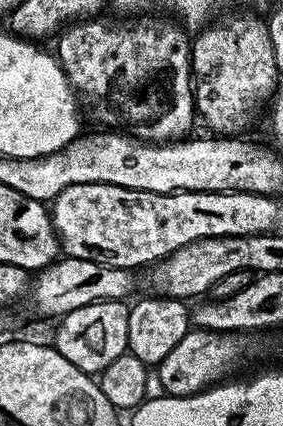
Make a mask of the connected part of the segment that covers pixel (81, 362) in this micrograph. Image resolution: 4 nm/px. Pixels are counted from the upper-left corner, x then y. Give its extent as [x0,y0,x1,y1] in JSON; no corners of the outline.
[53,299,129,376]

